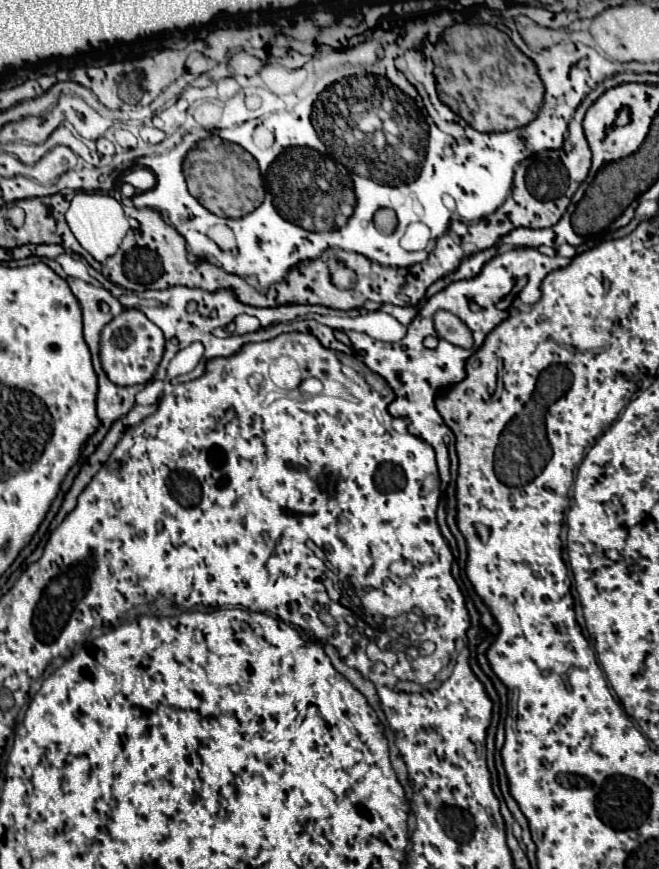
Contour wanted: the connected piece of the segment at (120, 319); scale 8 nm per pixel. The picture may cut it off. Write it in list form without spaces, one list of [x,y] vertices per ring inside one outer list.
[[[129,308],[115,316],[101,334],[101,346],[99,346],[99,356],[101,364],[105,368],[107,378],[117,384],[117,386],[135,386],[135,384],[147,384],[165,350],[165,338],[163,332],[137,308]]]

